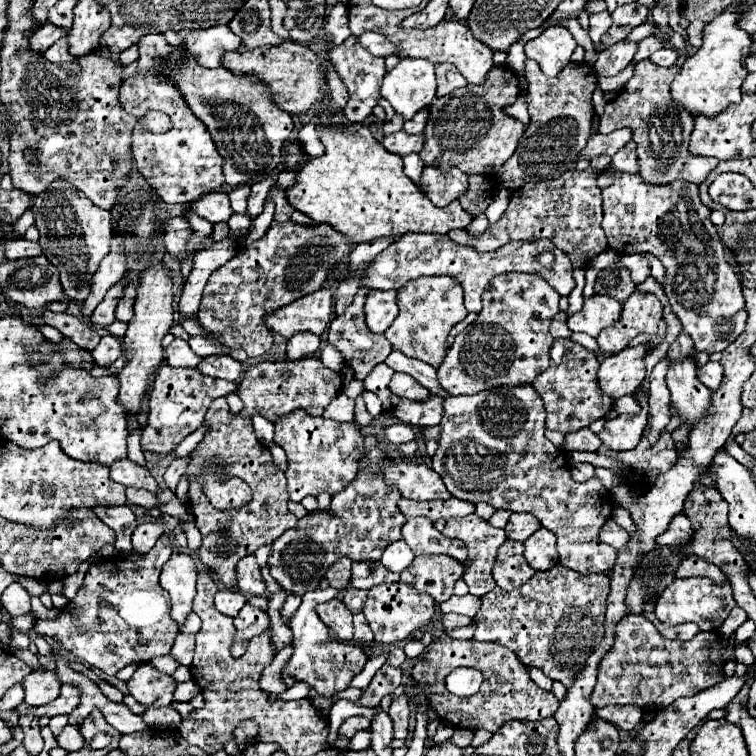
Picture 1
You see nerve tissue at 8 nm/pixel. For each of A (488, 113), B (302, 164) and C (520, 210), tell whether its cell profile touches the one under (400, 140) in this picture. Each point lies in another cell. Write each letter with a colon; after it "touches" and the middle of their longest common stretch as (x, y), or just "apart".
A: touches (424, 142)
B: touches (390, 151)
C: apart

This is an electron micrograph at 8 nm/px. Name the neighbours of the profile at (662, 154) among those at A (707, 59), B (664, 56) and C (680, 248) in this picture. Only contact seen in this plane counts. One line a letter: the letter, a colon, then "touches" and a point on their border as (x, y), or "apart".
A: touches (674, 99)
B: touches (661, 65)
C: touches (667, 182)

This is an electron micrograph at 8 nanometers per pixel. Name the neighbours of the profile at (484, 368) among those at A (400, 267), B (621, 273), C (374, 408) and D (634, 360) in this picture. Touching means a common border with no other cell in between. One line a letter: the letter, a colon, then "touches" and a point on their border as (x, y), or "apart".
A: touches (518, 272)
B: apart
C: apart
D: apart

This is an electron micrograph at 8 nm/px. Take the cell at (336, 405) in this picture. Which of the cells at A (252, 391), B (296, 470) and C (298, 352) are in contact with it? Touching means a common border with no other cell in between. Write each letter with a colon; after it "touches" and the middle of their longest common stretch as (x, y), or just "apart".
A: touches (329, 402)
B: touches (336, 419)
C: apart

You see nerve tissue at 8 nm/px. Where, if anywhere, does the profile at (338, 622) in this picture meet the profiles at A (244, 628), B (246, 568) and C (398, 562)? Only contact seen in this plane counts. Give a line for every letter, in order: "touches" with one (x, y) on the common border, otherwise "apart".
A: apart
B: apart
C: apart

